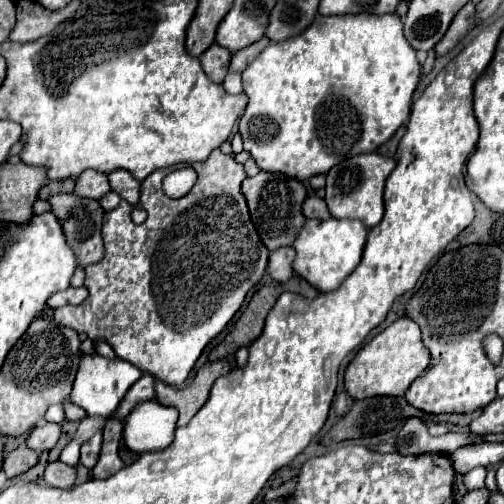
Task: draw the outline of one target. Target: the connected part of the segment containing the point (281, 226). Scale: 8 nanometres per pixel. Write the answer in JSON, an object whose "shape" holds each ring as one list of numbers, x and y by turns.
{"shape":[[259,172,253,178,245,178,241,184,241,190,247,198,251,220,263,240,263,244,269,248,269,252,291,246,297,238,297,232,305,226,305,214,303,214,303,202,307,198,305,186,291,176,285,174,273,174,273,172]]}

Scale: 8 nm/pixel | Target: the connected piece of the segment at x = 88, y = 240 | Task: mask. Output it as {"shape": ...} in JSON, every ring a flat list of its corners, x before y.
{"shape":[[55,194,49,198,53,214,61,220,65,236,77,252,77,264,95,264,103,258,103,216,105,210,97,200,77,194]]}

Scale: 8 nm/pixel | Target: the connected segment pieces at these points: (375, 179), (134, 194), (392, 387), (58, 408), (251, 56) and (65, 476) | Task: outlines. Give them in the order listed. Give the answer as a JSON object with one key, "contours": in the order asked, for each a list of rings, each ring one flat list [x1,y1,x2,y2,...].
{"contours":[[[359,154,343,164,337,164,327,174,325,202,333,218,355,218,367,228,375,228,383,218,383,186,387,176,393,172,395,160,381,154]],[[115,170,109,174,109,182,111,188,129,204,137,206,139,196,141,196,141,182,135,180,135,176,131,176,131,172,127,170]],[[403,316,357,352,345,370,345,388,355,400,371,396,403,396,411,382,425,372,429,362,431,356,421,340,419,326,411,318]],[[53,404,53,406,49,406,49,410,47,410,47,414,45,414,45,420,49,420,49,422,63,422,65,420,65,410,63,410,63,404]],[[263,36,259,42,255,42,255,44,243,48,243,50,235,52,235,54,231,56,231,66,229,66,229,70,233,70,233,72,243,72,243,70,255,60,255,56,257,56,265,46,269,46,269,44,271,44,271,40,269,40,267,36]],[[51,462,45,470,45,482,57,488,71,488,75,484,75,468,63,462]]]}

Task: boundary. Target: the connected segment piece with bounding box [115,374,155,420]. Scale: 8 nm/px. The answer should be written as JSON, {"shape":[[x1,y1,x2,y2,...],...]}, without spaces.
{"shape":[[143,374,131,388,129,392,125,394,121,406,117,408,115,416,117,418,125,418,137,404,141,402,147,402,147,400,153,400,155,398,155,378,151,374]]}

